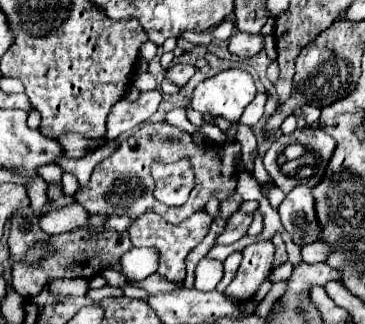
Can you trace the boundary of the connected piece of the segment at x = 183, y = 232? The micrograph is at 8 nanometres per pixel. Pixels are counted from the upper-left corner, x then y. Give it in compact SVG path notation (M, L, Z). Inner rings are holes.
M148 211L142 217L138 217L132 227L130 227L130 239L134 243L134 247L152 247L160 253L160 267L158 273L162 277L166 277L168 281L184 281L184 261L186 255L198 245L198 241L202 241L210 229L210 215L206 211L198 211L194 213L190 219L182 221L180 225L170 225L166 223L160 215Z

